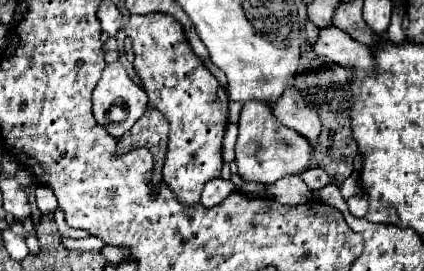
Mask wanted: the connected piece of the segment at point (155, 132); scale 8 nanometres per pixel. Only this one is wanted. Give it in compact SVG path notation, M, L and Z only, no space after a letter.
M148 108L146 114L118 140L117 153L124 154L132 148L146 146L156 160L156 184L162 182L162 166L168 148L168 120L156 108Z

